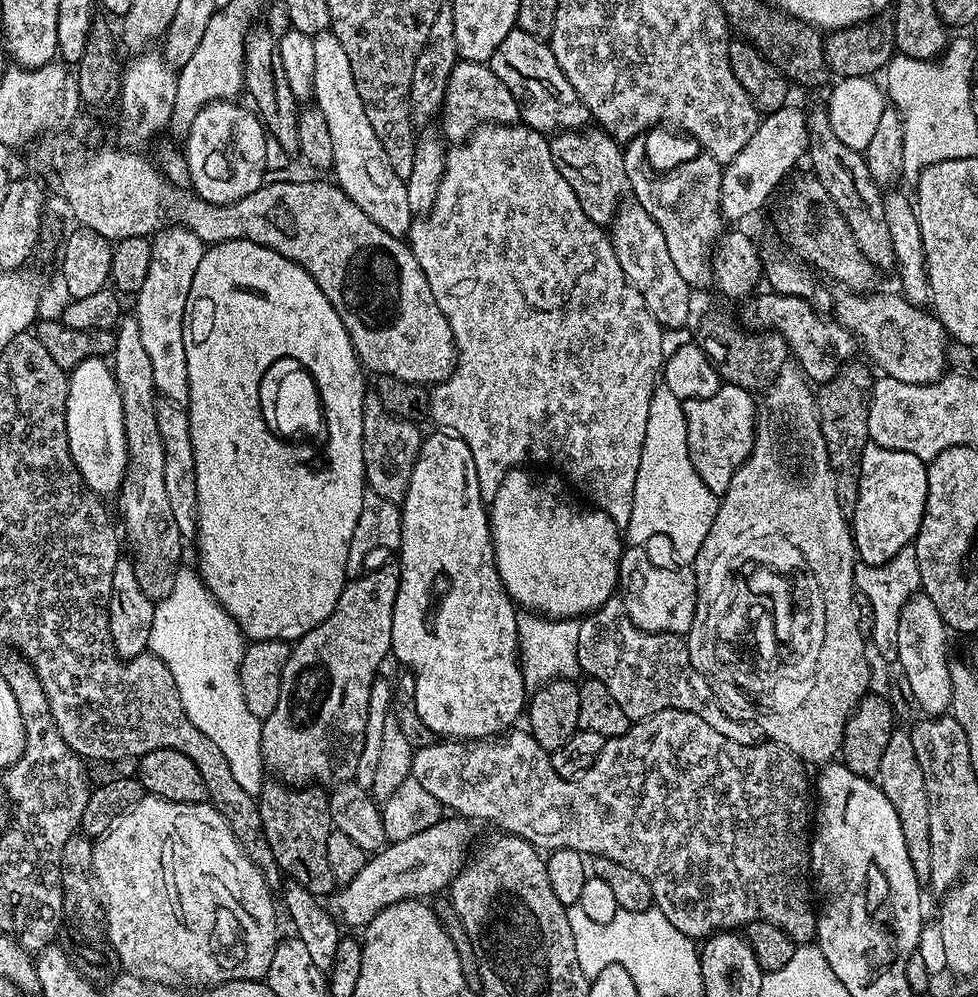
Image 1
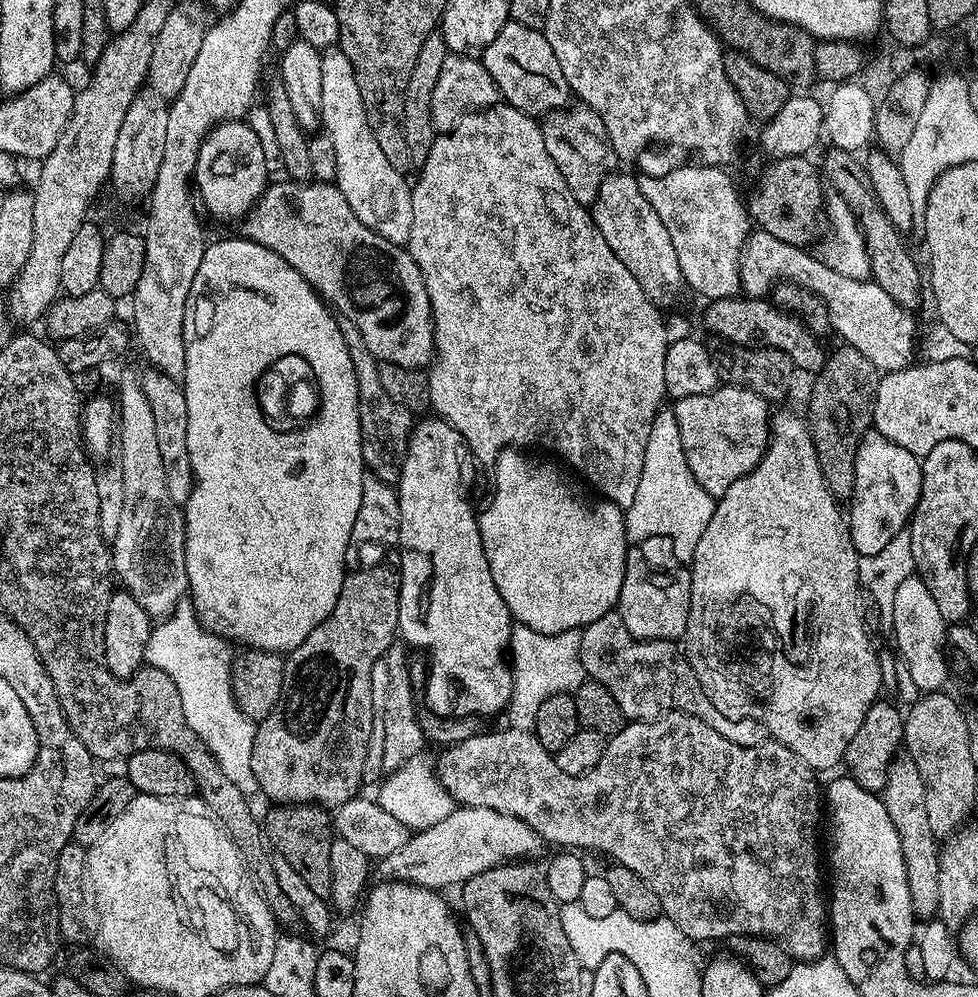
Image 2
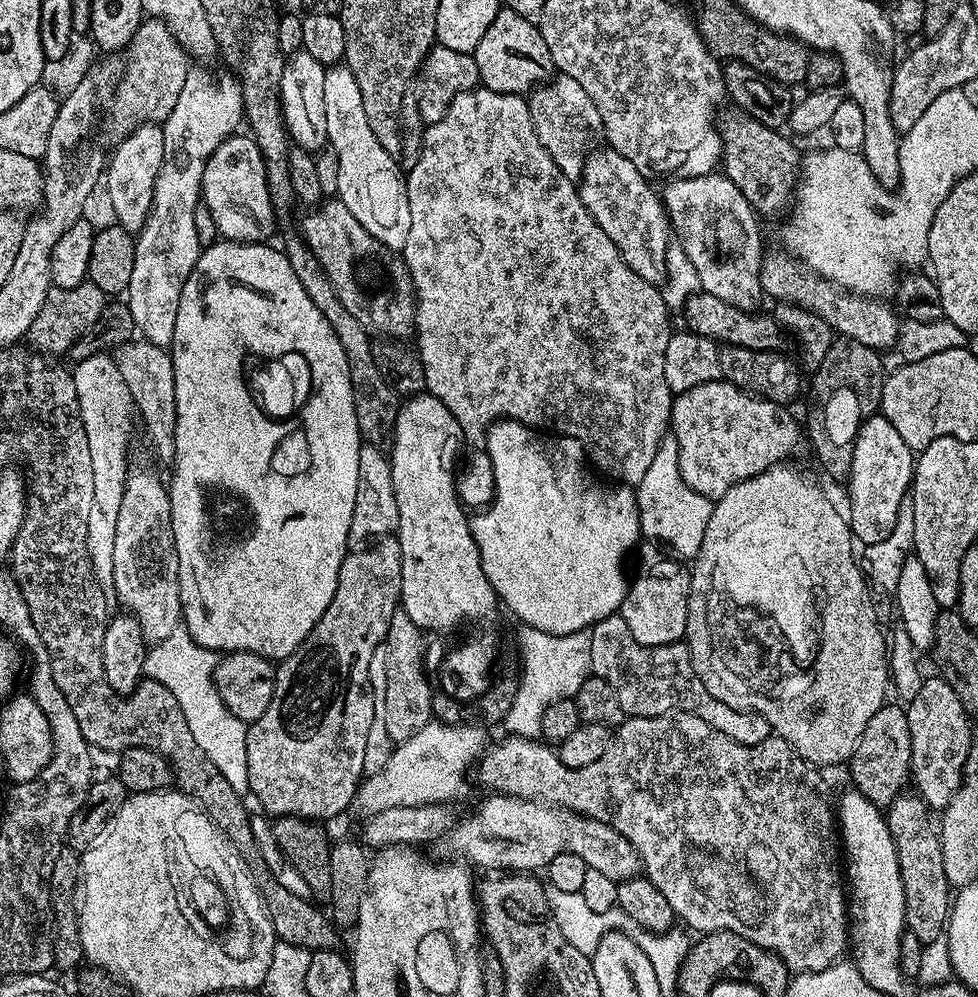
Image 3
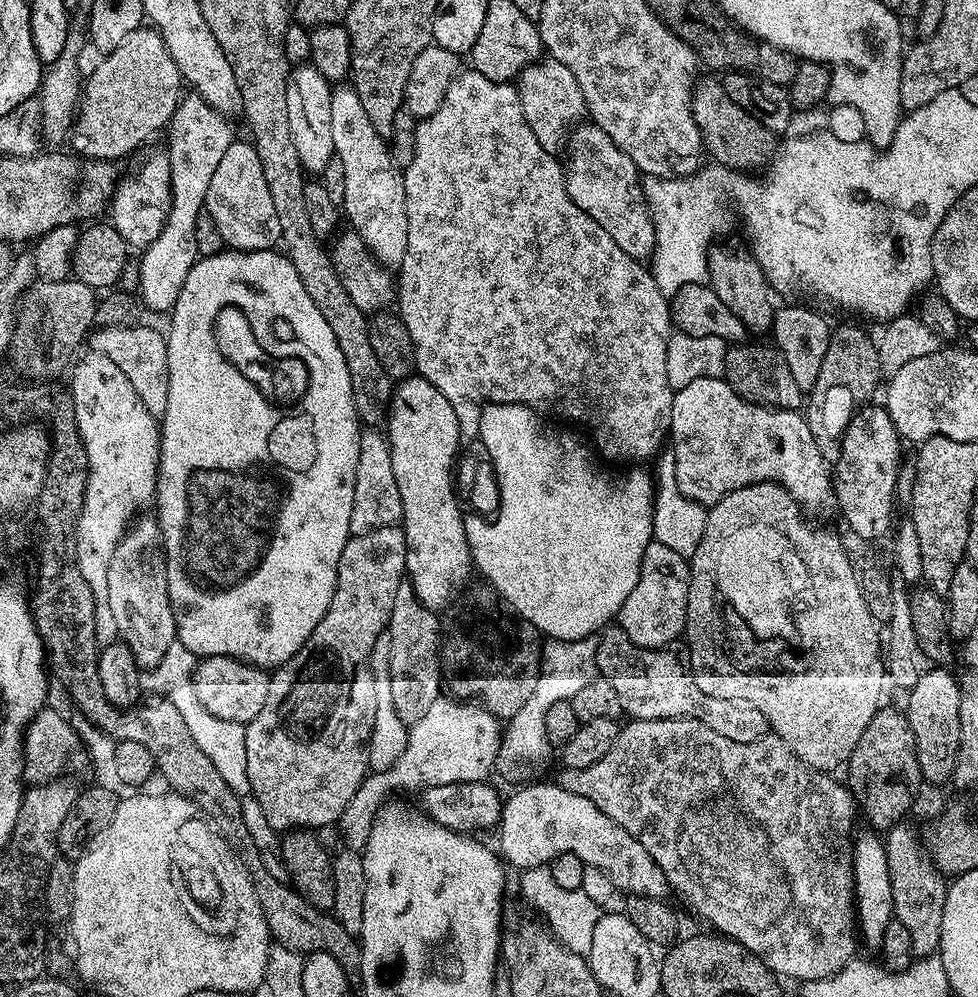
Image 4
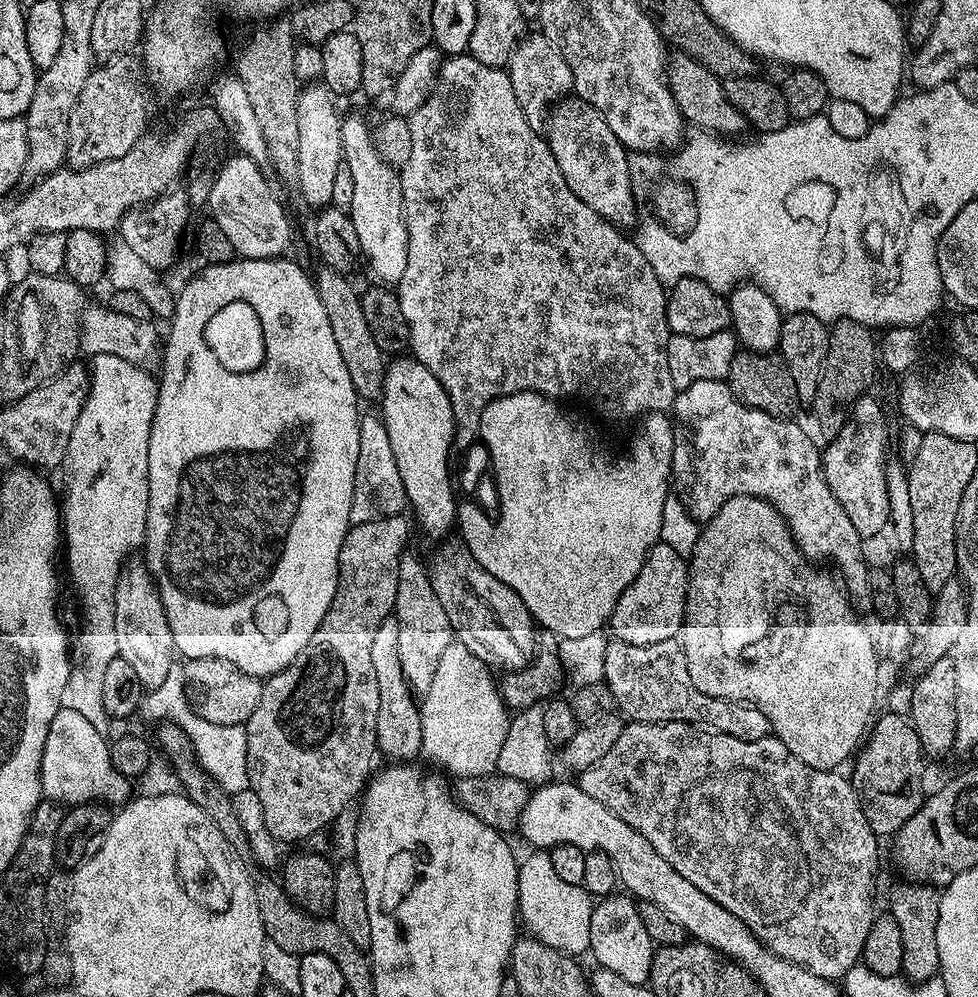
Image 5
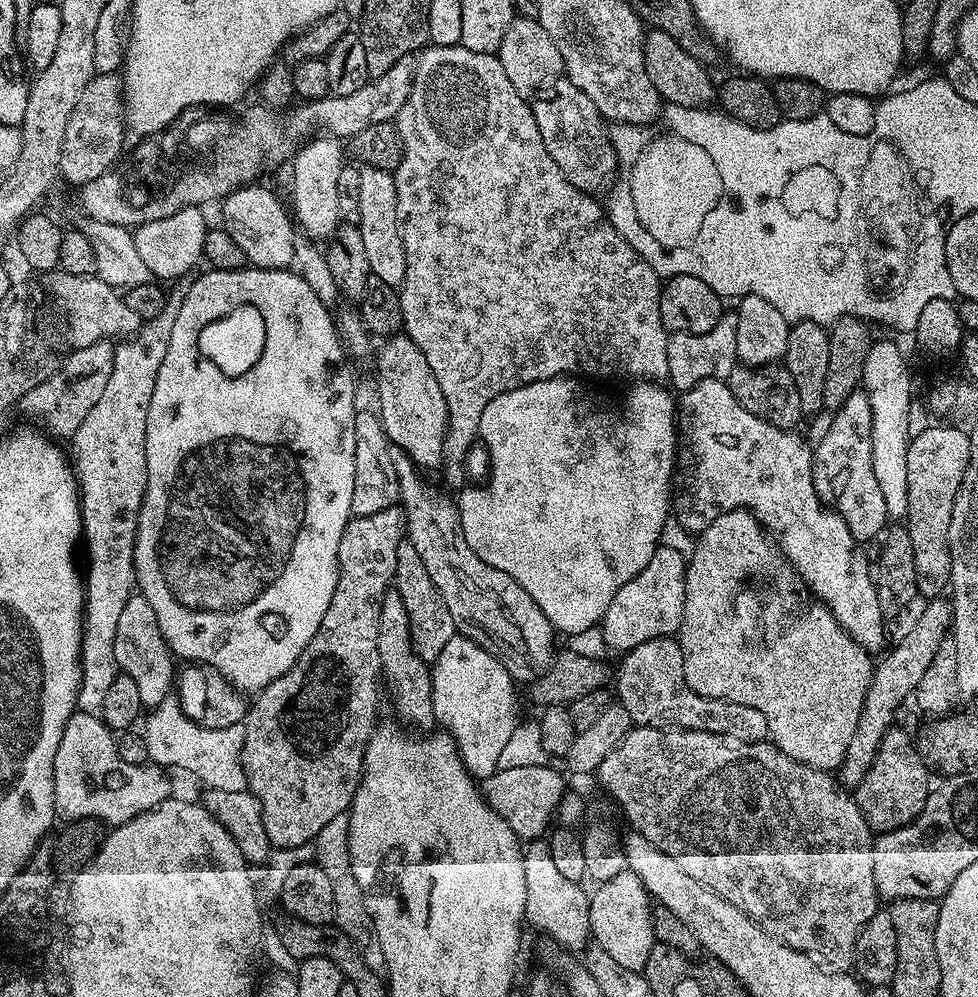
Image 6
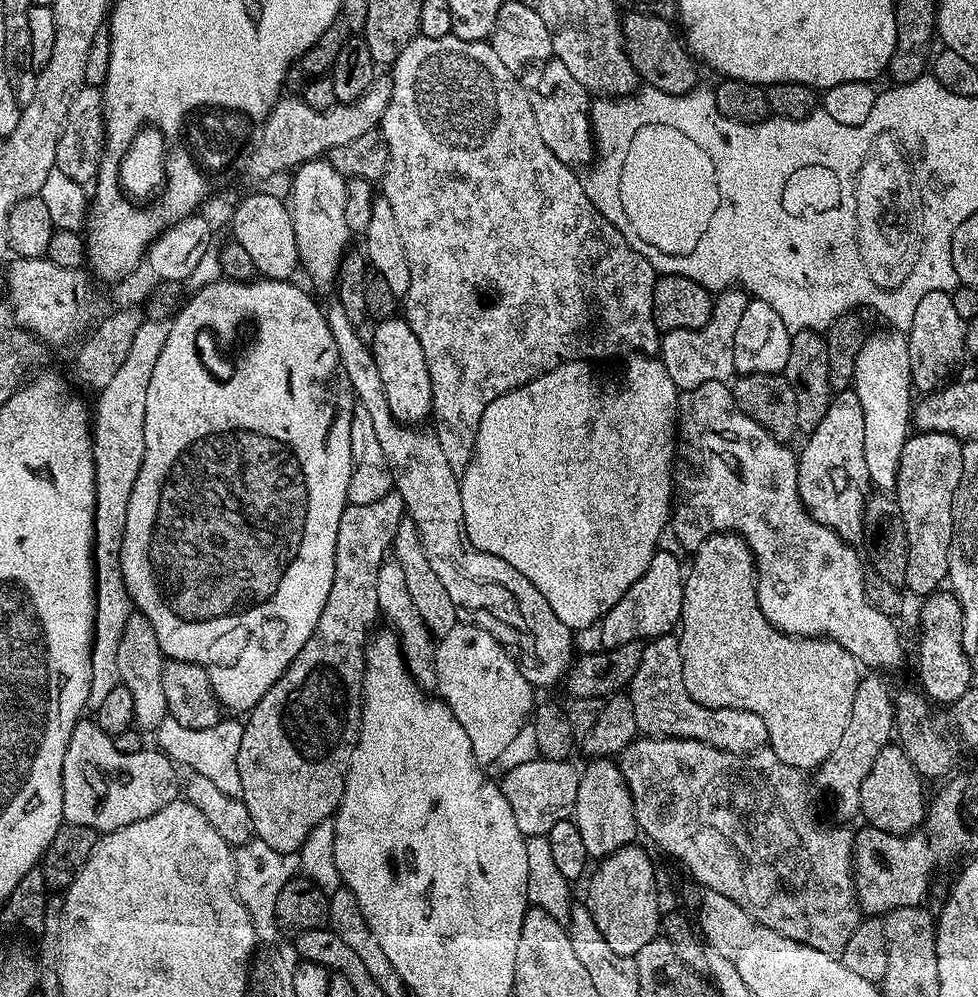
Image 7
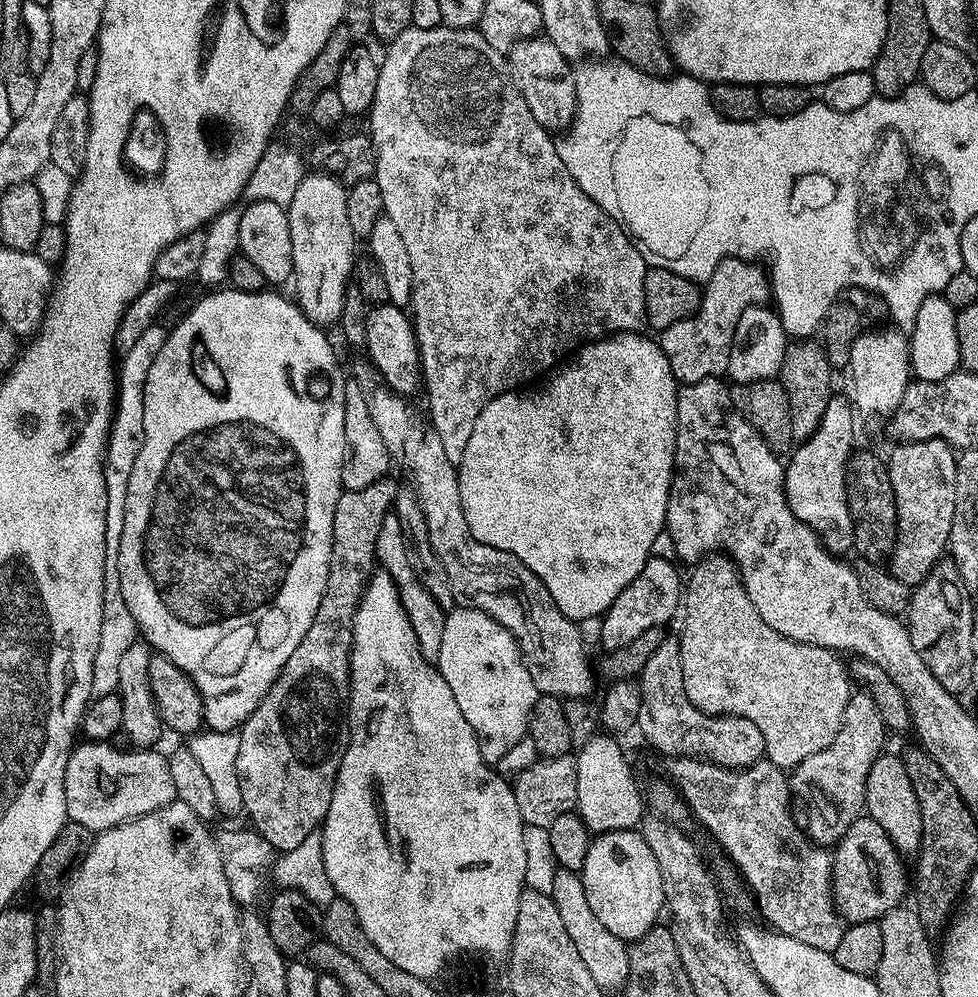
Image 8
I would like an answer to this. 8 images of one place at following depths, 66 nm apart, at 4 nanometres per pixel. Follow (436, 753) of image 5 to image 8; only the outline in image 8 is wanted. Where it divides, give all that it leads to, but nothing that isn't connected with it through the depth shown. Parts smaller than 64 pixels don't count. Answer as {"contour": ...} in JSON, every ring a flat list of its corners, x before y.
{"contour":[[456,606,445,615,442,626,442,650,434,662,440,669,442,678,446,678,446,686,454,693,462,715,470,724,470,730,478,738,478,746,482,750,482,758,487,764,495,766,513,746,528,736,528,719,537,698,537,690,530,678,530,670,516,640,495,616,487,616,481,608]]}

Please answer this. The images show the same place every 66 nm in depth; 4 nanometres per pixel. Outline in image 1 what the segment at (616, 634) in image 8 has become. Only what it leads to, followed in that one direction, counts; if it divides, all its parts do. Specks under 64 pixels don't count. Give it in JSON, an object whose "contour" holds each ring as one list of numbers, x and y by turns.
{"contour":[[656,536,647,544,628,544,620,554,620,578,618,581,618,599,626,606,626,614,630,614,630,622,643,632,669,632,675,636,684,636,694,622,696,609,696,574,691,567,679,563,675,556,665,555,664,561,652,553,652,547,667,553,670,545,664,536]]}

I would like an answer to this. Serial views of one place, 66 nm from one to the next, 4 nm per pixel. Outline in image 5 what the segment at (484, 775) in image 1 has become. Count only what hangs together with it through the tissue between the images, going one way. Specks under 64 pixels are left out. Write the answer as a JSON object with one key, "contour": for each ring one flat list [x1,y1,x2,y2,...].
{"contour":[[665,720,659,724,641,724,639,722,625,723,622,734,618,734,618,742,594,762,585,772,579,773,578,783,590,798,598,798,602,806,606,806,622,822,634,826,682,878,694,882,702,894,714,898,718,906,730,910,734,918,738,918,752,933,760,939,765,948,774,955,789,960,792,964,802,966,823,980,839,981,846,973,861,963,863,946,866,944,874,919,872,912,872,886,876,882,876,843,878,837,870,830,870,822,866,822,866,814,862,814,862,806,858,802,858,794,854,790,851,779,847,775,827,768,806,766,781,740,769,734,757,740,743,740,727,736,721,732,711,731,703,726,684,724,681,720]]}

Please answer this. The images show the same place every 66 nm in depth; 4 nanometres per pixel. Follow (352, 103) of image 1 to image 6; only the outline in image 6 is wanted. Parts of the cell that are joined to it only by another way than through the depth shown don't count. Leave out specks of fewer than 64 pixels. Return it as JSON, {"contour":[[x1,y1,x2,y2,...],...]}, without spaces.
{"contour":[[367,166,360,168,360,177,362,186,359,197,360,223,358,227,370,262,370,270,373,276,382,278,386,286,399,289,401,282,406,278,406,250,400,233,396,177,392,172]]}

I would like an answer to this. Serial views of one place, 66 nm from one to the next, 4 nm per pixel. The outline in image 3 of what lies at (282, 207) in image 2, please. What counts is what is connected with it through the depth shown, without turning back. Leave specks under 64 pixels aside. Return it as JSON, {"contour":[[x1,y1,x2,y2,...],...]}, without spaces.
{"contour":[[328,198,323,201,304,221,301,222,299,231,304,237,304,243,307,244,310,251,318,258,318,262,322,266,322,270,326,274,326,278,330,278,330,286,334,286,334,294,338,294,338,298,342,301,342,306,346,306,346,310,350,310,350,314,354,314,354,318,358,318,358,322,362,322,362,326,376,338,391,338,397,342,403,341,403,336,411,337,416,326,416,291,412,285,410,278,410,270,406,266,403,255,399,251,382,246,382,242,378,242,378,238,374,238,374,234,370,234,366,230,366,226,362,226,362,222,358,222,358,218,354,218,354,214,350,214,350,210,346,210,346,206,338,198]]}

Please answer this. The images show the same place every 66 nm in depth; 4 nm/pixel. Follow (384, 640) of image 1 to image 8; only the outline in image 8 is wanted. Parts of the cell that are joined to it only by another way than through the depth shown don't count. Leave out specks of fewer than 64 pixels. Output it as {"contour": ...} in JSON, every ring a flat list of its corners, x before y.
{"contour":[[392,478,379,480,362,490,341,491,334,508,334,530,332,531,332,549,330,550,330,562,326,574,326,590,322,594,322,602,318,602,318,614,314,614,314,622,310,622,310,630,306,630,302,642,298,642,294,654,290,654,286,666,280,671,280,677,274,682,274,686,270,686,270,690,266,694,266,698,262,698,258,710,254,710,254,714,250,714,248,721,238,730,240,733,238,762,234,767,238,774,238,787,242,790,243,815,246,814,252,819,250,824,254,831,262,838,266,838,266,842,272,849,280,854,294,850,294,846,302,846,304,839,310,838,310,834,323,825,326,814,330,810,330,798,334,794,338,770,342,766,342,758,348,749,348,655,352,652,352,633,356,626,354,614,360,605,364,588,370,583,374,575,374,569,377,567,376,543,378,542,378,532,382,530,382,518,386,518,386,514,393,511,397,491,398,484,395,484]]}

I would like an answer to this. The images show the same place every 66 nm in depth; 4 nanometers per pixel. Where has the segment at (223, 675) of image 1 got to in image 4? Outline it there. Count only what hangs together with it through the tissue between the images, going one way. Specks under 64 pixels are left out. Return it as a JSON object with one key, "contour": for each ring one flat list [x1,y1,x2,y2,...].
{"contour":[[178,642,172,644,170,650,162,654,162,662,158,662,158,666,151,669,151,691,155,695,164,696,170,702,174,702,174,706,178,706,178,714,182,714,190,735,194,737,194,742,198,742,198,750,202,750,202,754,206,754,206,758,214,762,218,774,226,778,226,786,230,786,230,790,234,790,237,794,247,793,249,786,246,774,245,725,216,718,214,714,210,714,210,710,206,710,206,706,202,706,202,702,198,702,198,694,194,694,192,685,192,669,197,663,197,657,193,656,190,650,186,650,186,646]]}

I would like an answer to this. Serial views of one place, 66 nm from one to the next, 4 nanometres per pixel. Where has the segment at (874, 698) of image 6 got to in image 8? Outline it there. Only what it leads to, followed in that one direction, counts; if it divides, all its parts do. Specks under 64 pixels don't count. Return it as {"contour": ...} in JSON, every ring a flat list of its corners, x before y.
{"contour":[[867,690,853,691,846,702,840,733,818,754,810,754,790,772,790,792,804,811,802,827,809,840,821,846,835,846,850,830,850,826,865,811,866,778,870,778,870,766,885,751,884,719,876,700]]}

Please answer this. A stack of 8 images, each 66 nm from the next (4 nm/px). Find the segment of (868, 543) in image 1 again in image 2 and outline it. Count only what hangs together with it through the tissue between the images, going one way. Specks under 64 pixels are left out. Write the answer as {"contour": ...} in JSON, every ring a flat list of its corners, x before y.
{"contour":[[869,430,860,439,854,462,852,513,847,513,848,529,859,555,877,554,899,531,907,529,922,490,921,457,890,442,880,432]]}

